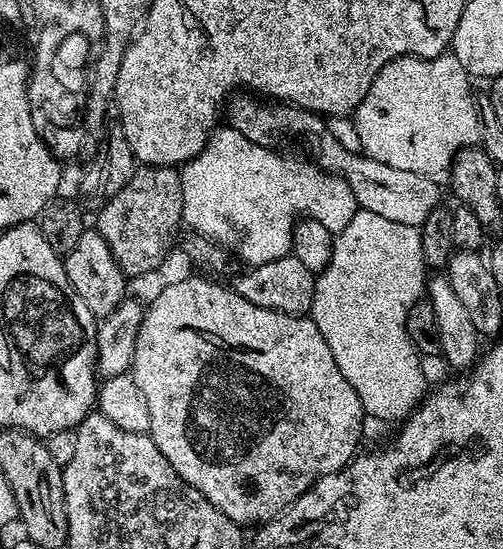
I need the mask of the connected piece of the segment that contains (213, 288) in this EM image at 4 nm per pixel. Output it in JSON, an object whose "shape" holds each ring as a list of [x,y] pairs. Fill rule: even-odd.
{"shape":[[[208,276],[205,277],[185,277],[182,281],[173,281],[150,305],[147,305],[141,318],[137,346],[135,347],[135,355],[133,356],[133,364],[131,366],[131,375],[135,379],[135,383],[139,383],[139,389],[143,391],[143,395],[147,399],[147,409],[151,411],[151,423],[149,424],[148,434],[153,438],[155,447],[159,447],[159,451],[163,451],[163,455],[167,455],[167,463],[171,463],[171,467],[175,467],[175,471],[179,476],[187,483],[191,483],[191,487],[195,487],[195,491],[199,491],[211,504],[219,507],[219,511],[223,511],[223,515],[227,515],[227,519],[231,519],[242,527],[248,527],[248,525],[260,527],[266,525],[269,521],[274,521],[290,505],[294,505],[318,479],[337,473],[353,460],[358,452],[357,444],[361,441],[361,432],[365,429],[367,414],[363,403],[359,399],[359,395],[355,395],[355,387],[351,387],[351,383],[347,383],[347,379],[343,379],[343,371],[339,371],[339,367],[335,363],[335,355],[331,355],[331,347],[327,347],[327,339],[323,339],[323,331],[319,331],[319,327],[314,323],[312,316],[302,315],[296,317],[295,315],[287,315],[267,307],[255,307],[255,303],[247,303],[247,299],[243,299],[243,295],[239,295],[228,284],[220,285],[217,282],[220,280],[210,279]]]}

